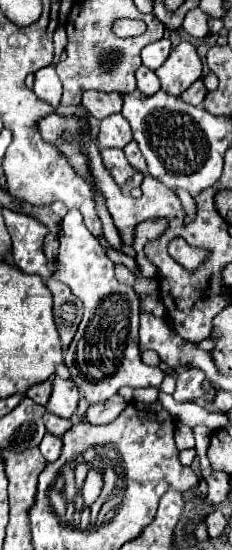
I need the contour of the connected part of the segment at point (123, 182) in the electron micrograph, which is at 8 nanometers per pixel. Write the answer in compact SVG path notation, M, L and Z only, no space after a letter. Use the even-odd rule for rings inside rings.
M104 149L104 151L100 151L100 155L104 161L104 167L108 169L108 173L112 175L112 179L116 181L116 185L120 189L130 191L130 189L140 187L144 175L128 163L122 149Z

